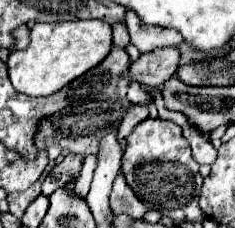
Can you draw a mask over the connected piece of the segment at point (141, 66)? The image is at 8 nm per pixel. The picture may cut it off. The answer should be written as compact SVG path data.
M175 46L157 48L143 54L137 62L131 62L131 78L139 80L145 86L161 88L179 68L181 52Z

